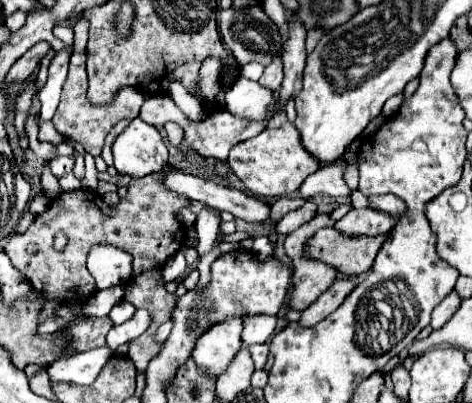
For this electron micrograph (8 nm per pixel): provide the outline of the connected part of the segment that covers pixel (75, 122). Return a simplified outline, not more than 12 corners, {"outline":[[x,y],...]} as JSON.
{"outline":[[85,52],[71,55],[53,117],[63,137],[101,155],[119,121],[139,117],[145,97],[121,89],[111,105],[87,101]]}

